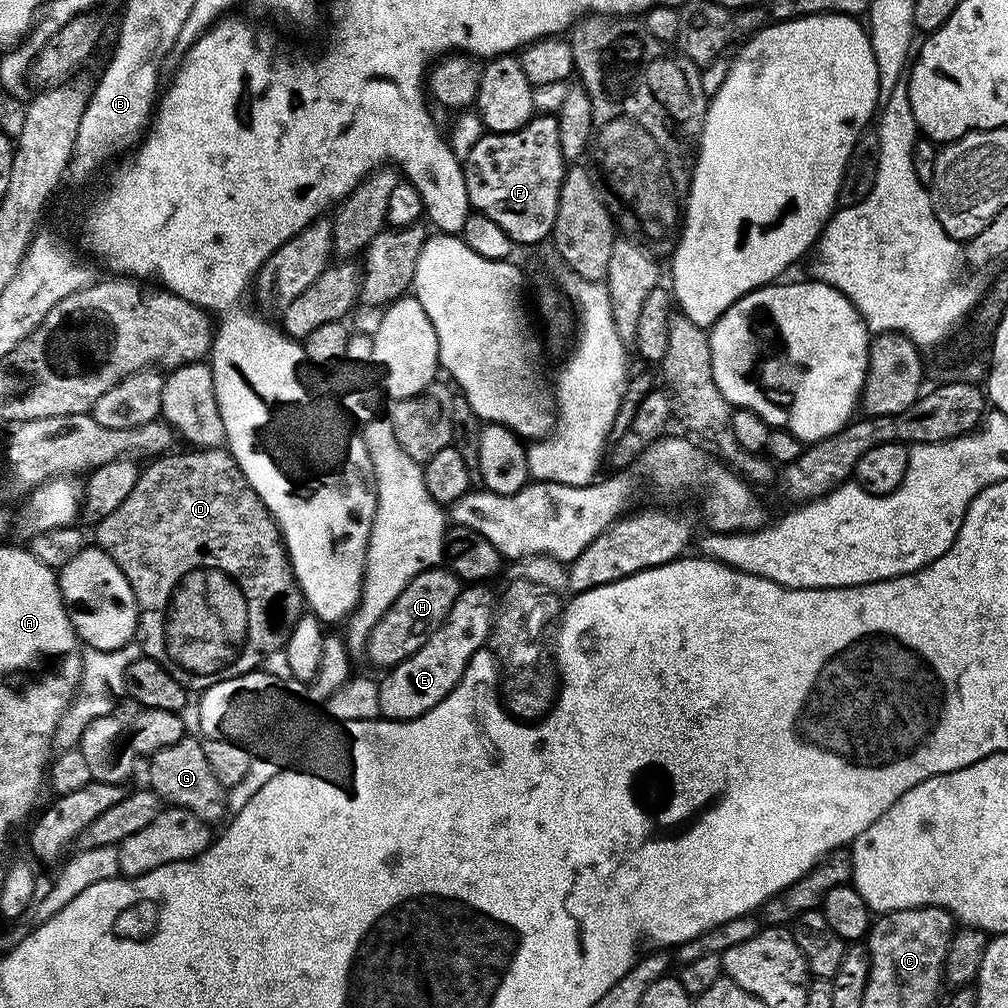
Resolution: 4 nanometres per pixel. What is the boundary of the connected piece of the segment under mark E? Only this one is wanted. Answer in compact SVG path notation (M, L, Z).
M464 586L461 587L454 606L450 606L450 614L446 614L446 622L410 658L406 658L400 664L387 669L383 673L384 680L379 681L380 693L380 716L385 720L413 720L422 714L426 714L462 678L470 658L479 648L489 643L492 634L492 621L494 619L494 608L492 604L492 592L488 586Z

